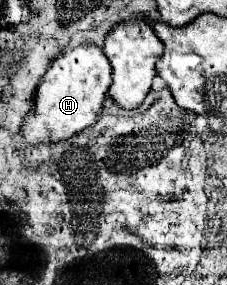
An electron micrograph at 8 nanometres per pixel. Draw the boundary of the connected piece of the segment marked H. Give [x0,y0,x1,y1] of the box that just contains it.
[21,42,111,144]

